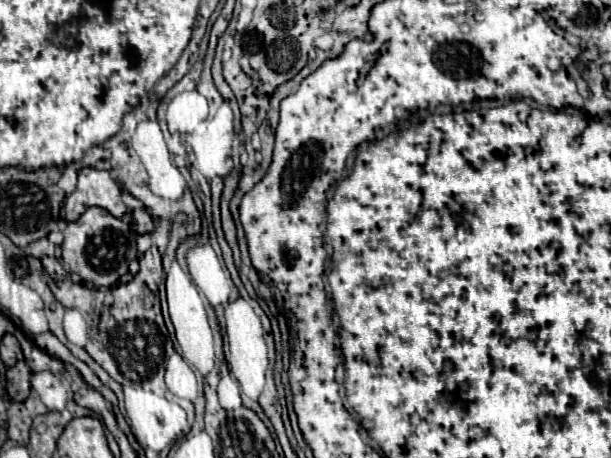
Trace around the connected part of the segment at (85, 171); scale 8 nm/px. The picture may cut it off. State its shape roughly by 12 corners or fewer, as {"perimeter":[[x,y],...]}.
{"perimeter":[[82,168],[64,214],[74,222],[82,206],[122,218],[122,188],[106,170]]}

